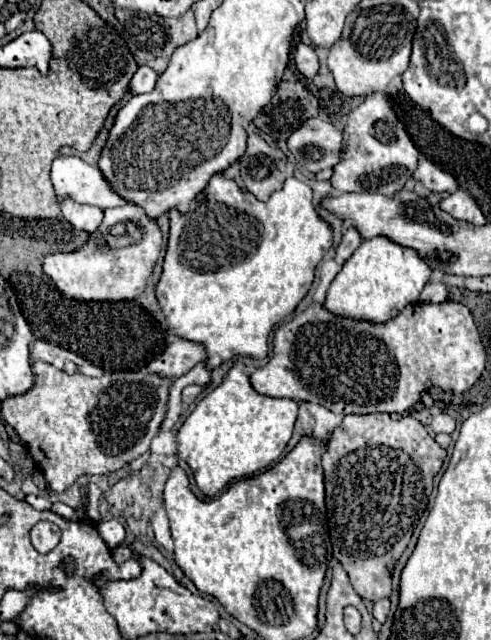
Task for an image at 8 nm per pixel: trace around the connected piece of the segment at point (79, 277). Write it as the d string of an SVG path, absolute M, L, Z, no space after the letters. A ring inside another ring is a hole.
M125 205L125 207L115 207L115 209L105 209L105 219L101 227L91 233L91 239L87 245L83 245L79 251L73 253L53 253L45 257L43 271L53 279L57 289L71 299L77 301L131 301L139 297L149 279L151 273L159 261L163 247L163 233L161 227L155 219L147 217L139 205ZM117 223L133 223L139 229L139 237L127 241L125 247L107 247L101 243L101 237L107 237L111 227Z

